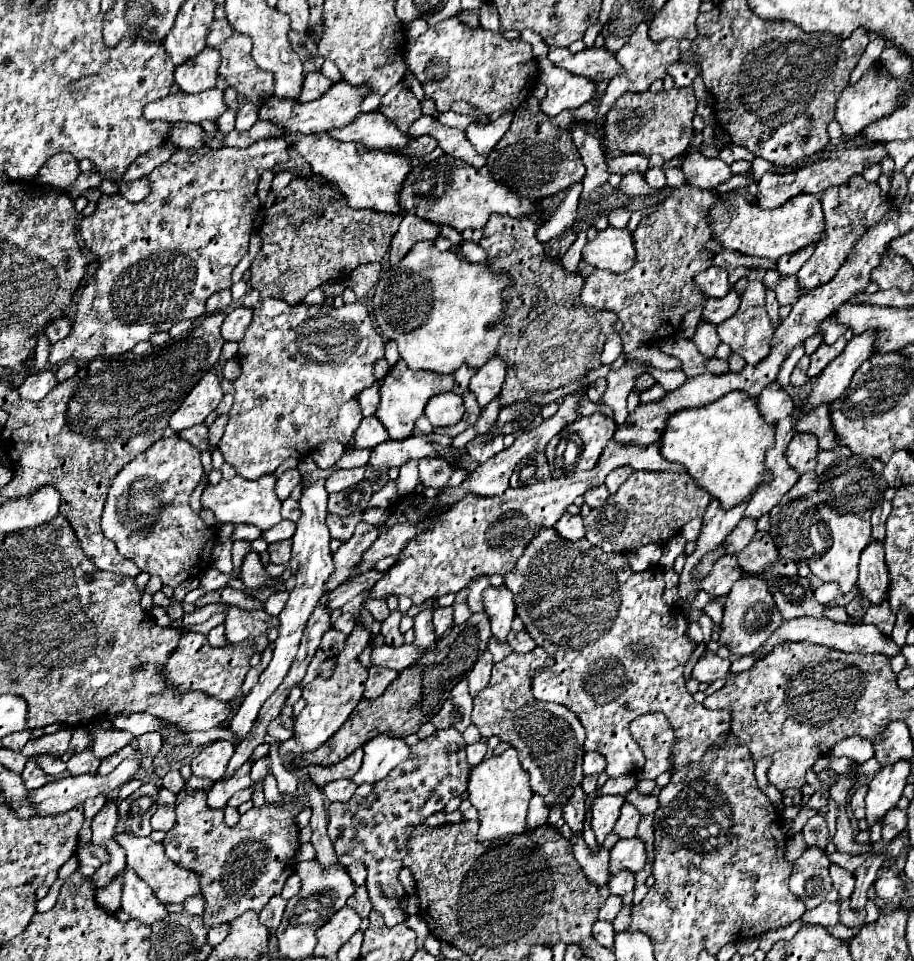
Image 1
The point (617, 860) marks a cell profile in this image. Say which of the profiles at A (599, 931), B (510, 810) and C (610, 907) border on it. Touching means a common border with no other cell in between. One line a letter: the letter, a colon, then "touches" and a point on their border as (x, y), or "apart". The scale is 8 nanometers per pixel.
A: apart
B: apart
C: apart

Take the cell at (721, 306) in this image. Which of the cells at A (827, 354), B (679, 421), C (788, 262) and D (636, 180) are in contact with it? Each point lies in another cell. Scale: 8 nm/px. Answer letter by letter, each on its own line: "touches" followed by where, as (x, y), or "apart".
A: apart
B: apart
C: apart
D: apart

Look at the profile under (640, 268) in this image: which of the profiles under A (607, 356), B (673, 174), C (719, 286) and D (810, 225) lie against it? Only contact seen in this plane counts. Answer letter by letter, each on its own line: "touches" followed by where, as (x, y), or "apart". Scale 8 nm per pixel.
A: touches (621, 342)
B: touches (678, 187)
C: touches (695, 281)
D: touches (710, 216)

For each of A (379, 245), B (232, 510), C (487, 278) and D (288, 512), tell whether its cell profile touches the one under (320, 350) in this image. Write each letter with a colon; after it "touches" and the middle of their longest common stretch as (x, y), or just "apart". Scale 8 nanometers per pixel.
A: touches (281, 299)
B: touches (254, 479)
C: touches (375, 325)
D: apart

